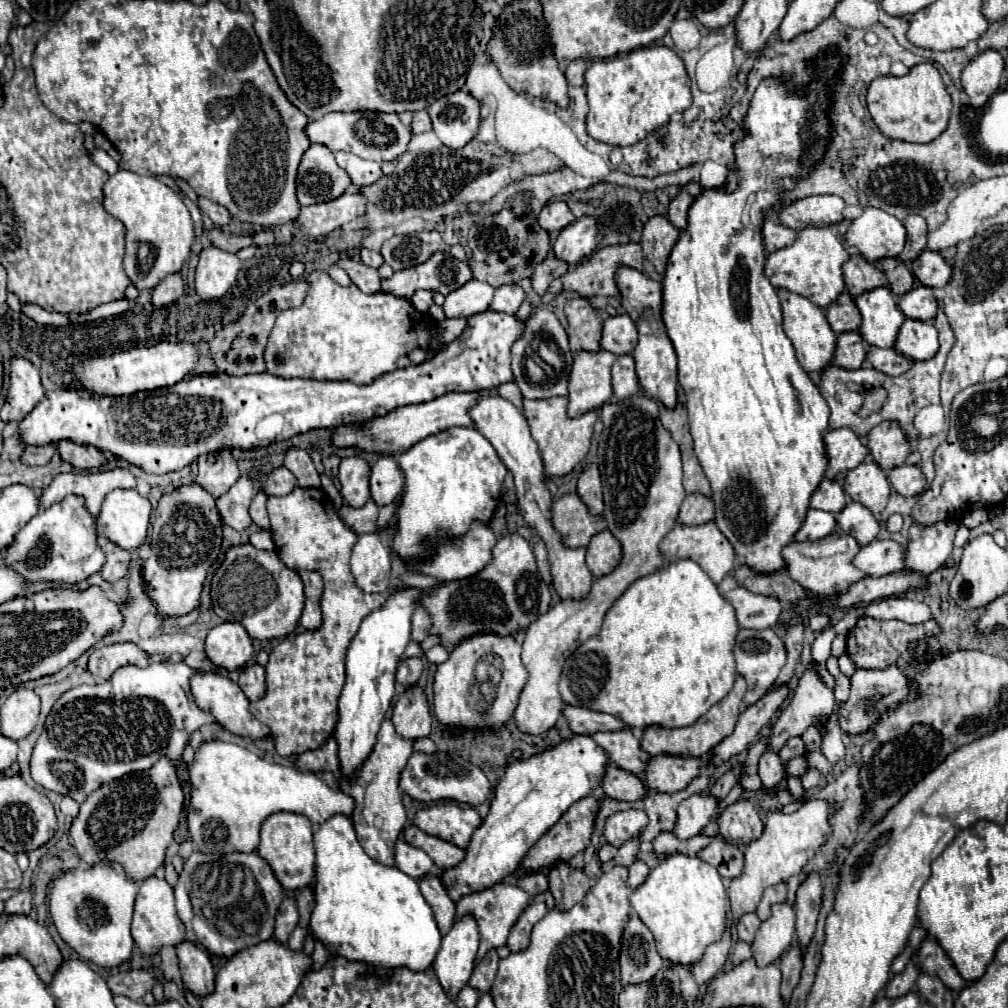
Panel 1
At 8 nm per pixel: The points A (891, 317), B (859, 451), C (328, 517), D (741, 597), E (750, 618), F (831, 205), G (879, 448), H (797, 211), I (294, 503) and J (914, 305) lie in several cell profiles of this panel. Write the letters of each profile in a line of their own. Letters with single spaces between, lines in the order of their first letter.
A
B
C I
D E
F H
G
J

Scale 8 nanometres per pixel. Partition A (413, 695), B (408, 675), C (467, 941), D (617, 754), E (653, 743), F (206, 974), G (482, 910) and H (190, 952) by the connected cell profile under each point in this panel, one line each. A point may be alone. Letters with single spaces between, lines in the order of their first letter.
A
B
C
D
E
F H
G

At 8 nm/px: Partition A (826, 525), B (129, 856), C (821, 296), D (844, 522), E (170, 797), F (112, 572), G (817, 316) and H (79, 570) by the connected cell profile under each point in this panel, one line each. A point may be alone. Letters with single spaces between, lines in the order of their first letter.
A
B E
C
D
F
G
H

